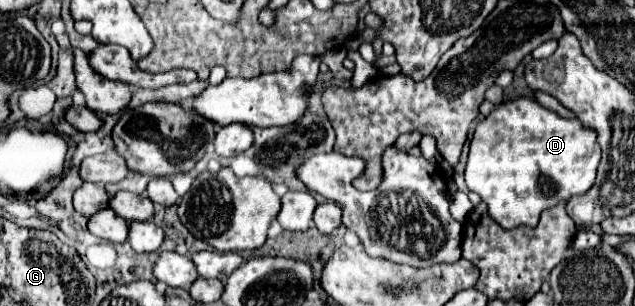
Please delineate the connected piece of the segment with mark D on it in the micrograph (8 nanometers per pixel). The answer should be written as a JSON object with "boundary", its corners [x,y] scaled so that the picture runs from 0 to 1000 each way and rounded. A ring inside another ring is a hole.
{"boundary":[[[798,327],[748,412],[732,595],[742,627],[761,647],[770,699],[792,745],[817,732],[843,739],[855,686],[896,654],[902,634],[921,634],[934,608],[946,516],[937,451],[940,438],[918,418],[912,392],[890,392],[855,353],[846,327]],[[858,588],[871,595],[865,641],[855,627]]]}

